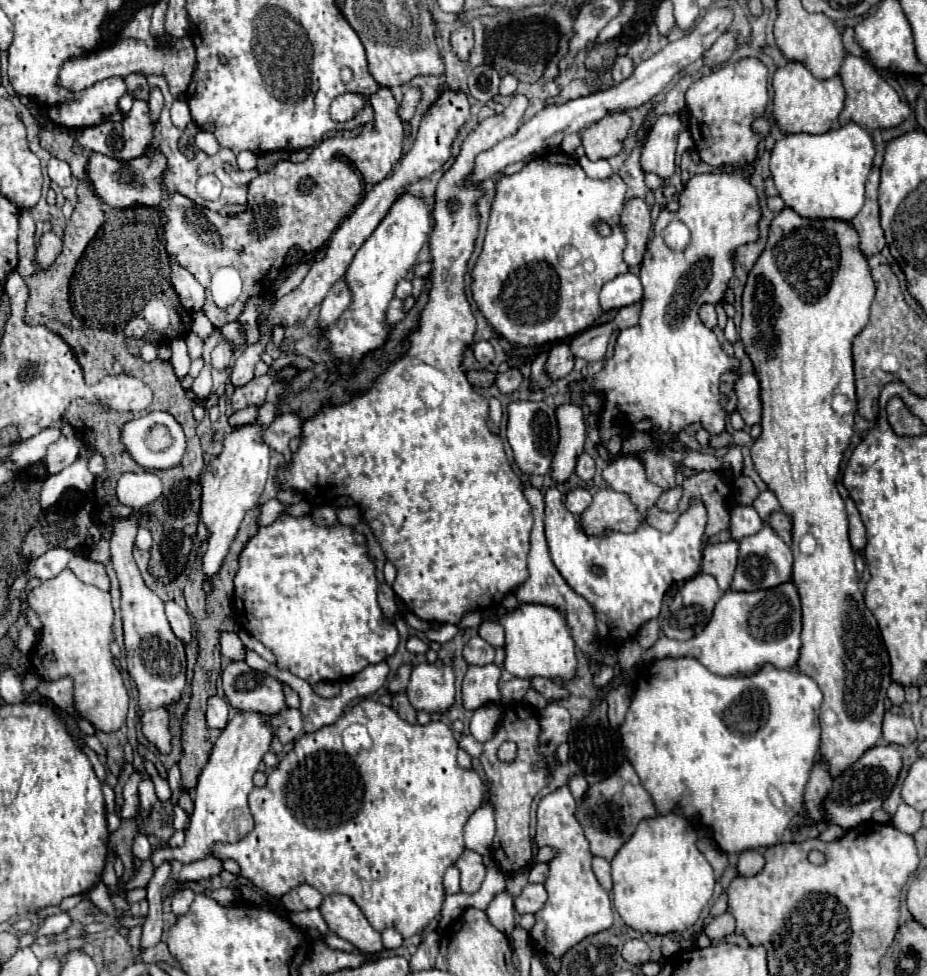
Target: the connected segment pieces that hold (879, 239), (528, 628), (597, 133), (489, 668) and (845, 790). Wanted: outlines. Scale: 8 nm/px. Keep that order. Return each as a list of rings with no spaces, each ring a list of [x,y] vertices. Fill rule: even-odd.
[[[874,166],[870,170],[868,182],[866,182],[866,200],[862,210],[854,216],[852,226],[860,234],[860,248],[866,256],[878,254],[884,246],[884,232],[880,226],[880,208],[878,208],[878,180],[880,180],[880,170]]]
[[[520,604],[518,610],[510,614],[496,614],[494,610],[482,612],[484,620],[498,622],[506,630],[506,660],[504,668],[518,676],[518,678],[560,678],[562,682],[568,682],[576,676],[576,642],[572,638],[572,630],[566,622],[566,614],[554,606],[544,604]]]
[[[628,112],[608,114],[596,124],[588,126],[582,136],[582,146],[590,160],[610,158],[620,154],[622,140],[628,136],[632,126],[632,118]]]
[[[494,662],[486,666],[470,666],[462,682],[464,708],[476,710],[484,704],[500,702],[500,690],[498,690],[500,672],[502,672],[500,666],[496,666]]]
[[[874,746],[866,750],[858,762],[854,762],[848,770],[844,770],[840,776],[834,778],[832,790],[826,794],[822,802],[824,810],[822,822],[828,826],[836,824],[844,830],[868,822],[872,818],[872,812],[882,808],[882,802],[888,798],[900,768],[902,768],[902,758],[896,746]]]

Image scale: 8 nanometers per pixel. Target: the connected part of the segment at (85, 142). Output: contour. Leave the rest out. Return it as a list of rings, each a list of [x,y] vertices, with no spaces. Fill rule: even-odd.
[[[134,100],[134,106],[128,112],[126,120],[122,120],[122,122],[104,122],[104,124],[80,130],[78,132],[78,142],[80,142],[80,146],[84,146],[84,148],[88,148],[92,152],[100,152],[100,154],[110,156],[110,158],[134,160],[134,158],[140,158],[148,150],[148,146],[152,146],[152,142],[154,142],[154,128],[156,126],[154,126],[154,122],[150,118],[148,102]]]

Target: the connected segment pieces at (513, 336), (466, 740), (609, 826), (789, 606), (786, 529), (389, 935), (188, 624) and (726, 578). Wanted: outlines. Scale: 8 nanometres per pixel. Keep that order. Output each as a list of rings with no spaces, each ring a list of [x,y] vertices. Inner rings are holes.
[[[562,150],[538,156],[520,172],[502,176],[496,182],[484,246],[472,270],[472,296],[492,328],[510,344],[524,348],[568,340],[590,328],[602,314],[598,302],[602,286],[628,272],[628,266],[622,260],[626,240],[620,228],[624,202],[626,184],[618,174],[604,180],[594,180],[586,176],[574,156]],[[598,220],[612,226],[612,234],[608,238],[598,236],[592,228]]]
[[[472,734],[462,736],[462,740],[460,740],[458,744],[460,744],[460,748],[464,748],[470,756],[480,756],[480,754],[482,754],[482,742],[478,742]]]
[[[624,762],[616,774],[610,778],[592,784],[588,794],[584,796],[582,802],[578,802],[578,812],[576,818],[584,826],[586,838],[590,842],[590,852],[594,856],[602,856],[606,860],[612,860],[618,848],[632,836],[640,820],[654,818],[658,812],[654,808],[654,802],[646,788],[640,784],[638,774],[630,766],[630,762]]]
[[[784,582],[780,586],[774,586],[774,588],[768,588],[768,590],[754,590],[754,592],[726,592],[716,608],[714,608],[714,614],[708,622],[708,626],[704,628],[702,634],[686,640],[686,642],[676,642],[676,640],[670,640],[666,636],[662,636],[650,650],[642,650],[640,644],[634,638],[626,640],[626,642],[620,642],[618,646],[618,664],[622,668],[632,668],[634,664],[642,662],[642,660],[660,660],[664,656],[692,656],[692,658],[698,658],[708,670],[714,670],[714,674],[754,674],[762,664],[770,662],[778,668],[794,668],[796,662],[798,662],[798,656],[800,656],[800,646],[802,646],[802,640],[800,640],[800,632],[802,632],[802,610],[800,610],[800,596],[798,596],[798,588],[794,582]]]
[[[774,512],[770,518],[768,518],[770,526],[778,532],[778,536],[790,546],[792,544],[792,518],[784,512]]]
[[[386,928],[382,932],[382,942],[384,942],[384,948],[394,950],[394,948],[398,948],[402,944],[402,934],[396,928]]]
[[[166,602],[166,618],[170,622],[172,632],[188,644],[192,640],[192,620],[184,608],[180,608],[176,602]]]
[[[728,540],[722,544],[714,544],[714,546],[706,546],[702,552],[702,566],[700,570],[704,574],[710,574],[716,578],[718,588],[722,592],[730,590],[732,584],[732,576],[736,570],[736,556],[738,556],[738,542],[736,540]]]

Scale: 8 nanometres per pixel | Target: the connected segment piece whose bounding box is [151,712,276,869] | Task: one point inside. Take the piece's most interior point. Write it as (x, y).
(221, 814)

